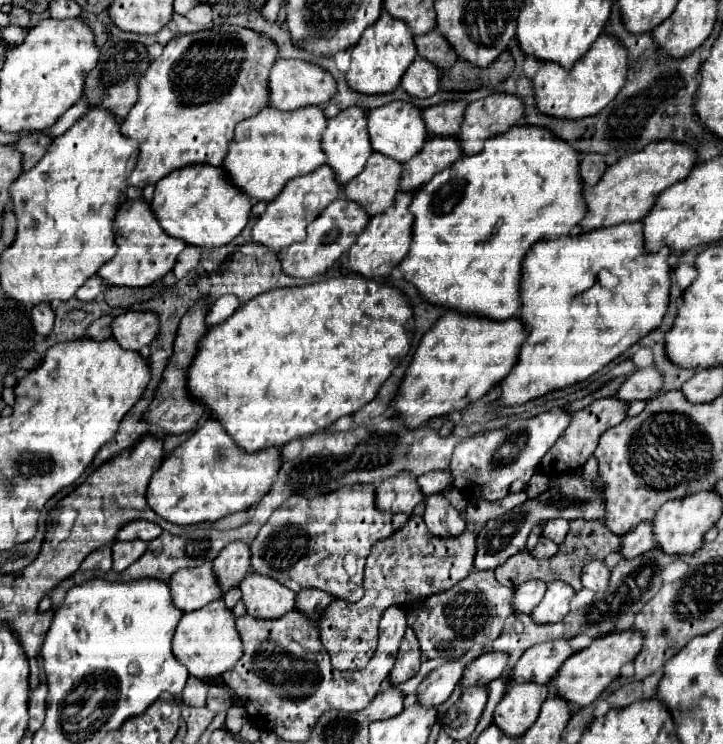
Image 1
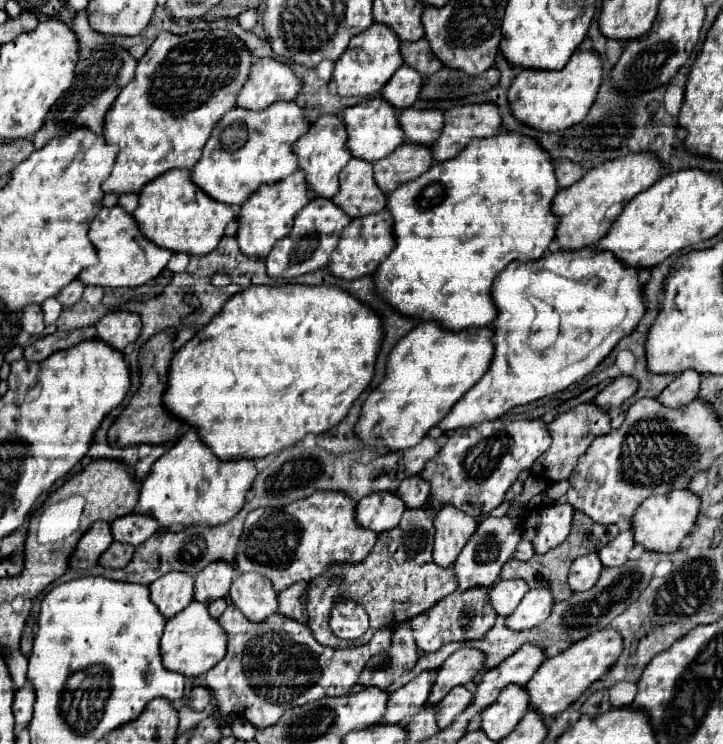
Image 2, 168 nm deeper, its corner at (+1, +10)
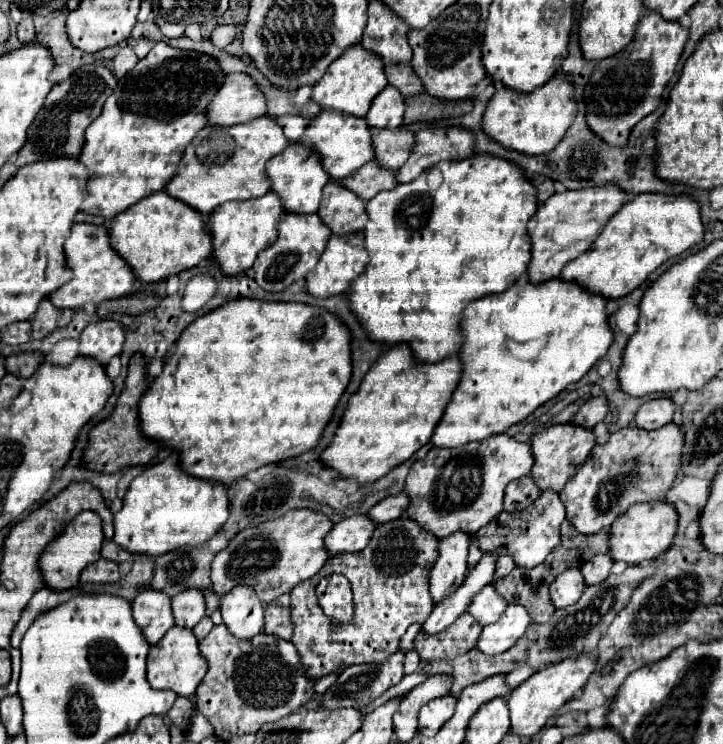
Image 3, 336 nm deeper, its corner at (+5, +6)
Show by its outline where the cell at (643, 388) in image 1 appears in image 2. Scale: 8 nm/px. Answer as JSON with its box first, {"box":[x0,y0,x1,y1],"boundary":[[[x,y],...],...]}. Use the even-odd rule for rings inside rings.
{"box":[593,376,637,410],"boundary":[[[621,376],[613,380],[605,390],[601,390],[593,402],[603,410],[619,408],[625,400],[633,396],[635,390],[637,390],[637,380],[629,380],[629,376]]]}

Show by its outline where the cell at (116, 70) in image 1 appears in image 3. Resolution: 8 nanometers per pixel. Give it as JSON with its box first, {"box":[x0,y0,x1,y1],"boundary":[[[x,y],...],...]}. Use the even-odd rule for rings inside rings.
{"box":[17,62,115,166],"boundary":[[[103,62],[81,66],[79,70],[75,70],[75,74],[71,74],[71,78],[57,84],[57,88],[49,92],[43,110],[37,114],[35,122],[29,128],[29,138],[25,148],[19,150],[17,166],[55,156],[79,156],[81,148],[85,146],[85,130],[101,114],[103,102],[113,92],[115,84],[115,74]]]}

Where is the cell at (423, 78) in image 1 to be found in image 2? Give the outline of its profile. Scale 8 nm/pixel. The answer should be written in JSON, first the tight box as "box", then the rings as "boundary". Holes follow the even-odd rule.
{"box":[381,64,423,110],"boundary":[[[405,64],[391,76],[391,80],[383,86],[381,90],[381,98],[387,100],[389,104],[393,104],[395,110],[405,110],[411,108],[413,102],[417,100],[419,92],[421,92],[423,80],[421,76],[417,76],[417,72],[413,72],[413,68],[405,68]]]}

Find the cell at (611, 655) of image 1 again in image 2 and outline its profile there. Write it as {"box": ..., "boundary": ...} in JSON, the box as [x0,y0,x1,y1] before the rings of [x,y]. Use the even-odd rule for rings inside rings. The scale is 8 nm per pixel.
{"box":[525,628,623,718],"boundary":[[[605,628],[599,632],[591,632],[583,640],[571,644],[567,650],[559,652],[555,658],[547,658],[525,686],[529,696],[529,706],[545,718],[551,718],[563,712],[595,680],[599,680],[611,668],[611,664],[617,660],[617,654],[621,654],[621,648],[623,648],[623,640],[619,632],[613,628]]]}

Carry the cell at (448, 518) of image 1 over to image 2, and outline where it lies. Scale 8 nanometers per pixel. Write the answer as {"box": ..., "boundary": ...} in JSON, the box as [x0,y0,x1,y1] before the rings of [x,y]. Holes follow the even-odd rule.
{"box":[433,506,477,568],"boundary":[[[445,506],[435,518],[435,548],[433,548],[433,562],[441,568],[449,568],[455,564],[459,552],[469,542],[473,532],[477,530],[475,518],[469,514]]]}

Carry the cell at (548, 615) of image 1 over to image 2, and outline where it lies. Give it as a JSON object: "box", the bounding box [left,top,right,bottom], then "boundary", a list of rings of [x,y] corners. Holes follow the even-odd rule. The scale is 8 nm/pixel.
{"box":[505,590,553,632],"boundary":[[[529,590],[521,604],[515,608],[515,612],[505,620],[505,626],[519,632],[519,630],[529,630],[539,626],[549,614],[553,606],[553,596],[551,592],[543,590]]]}

